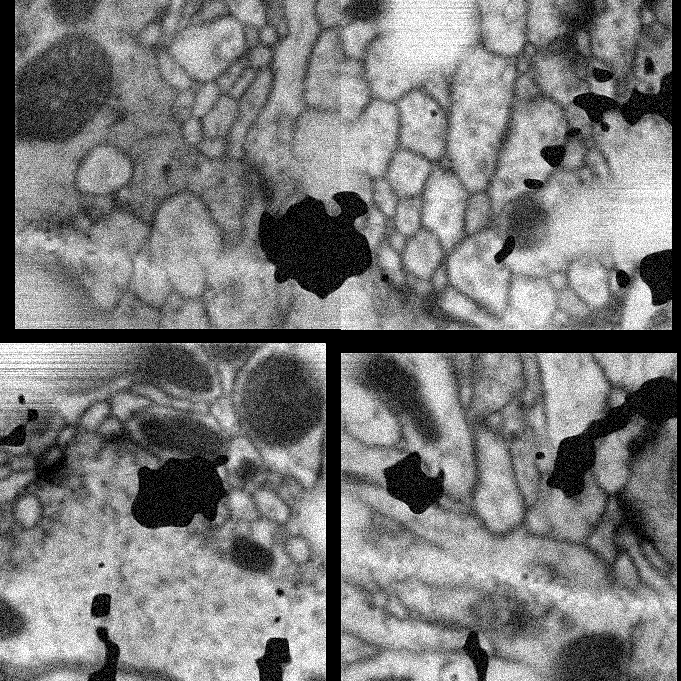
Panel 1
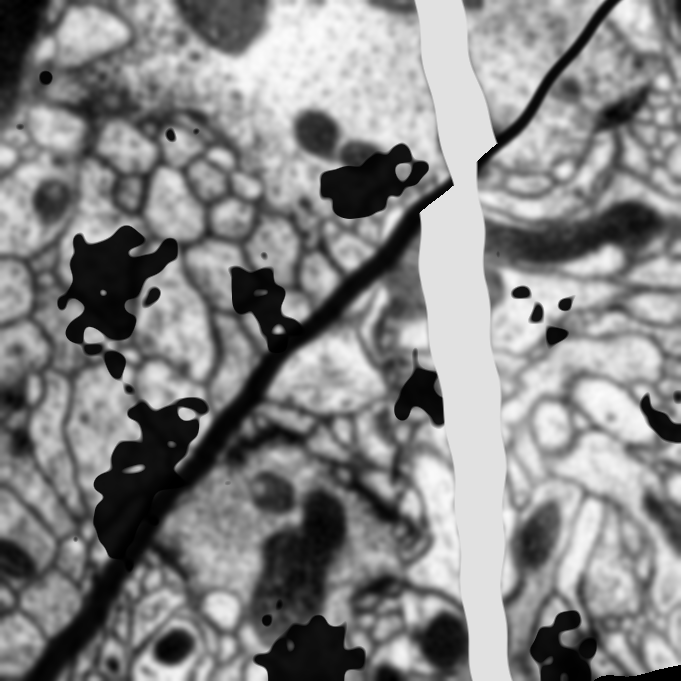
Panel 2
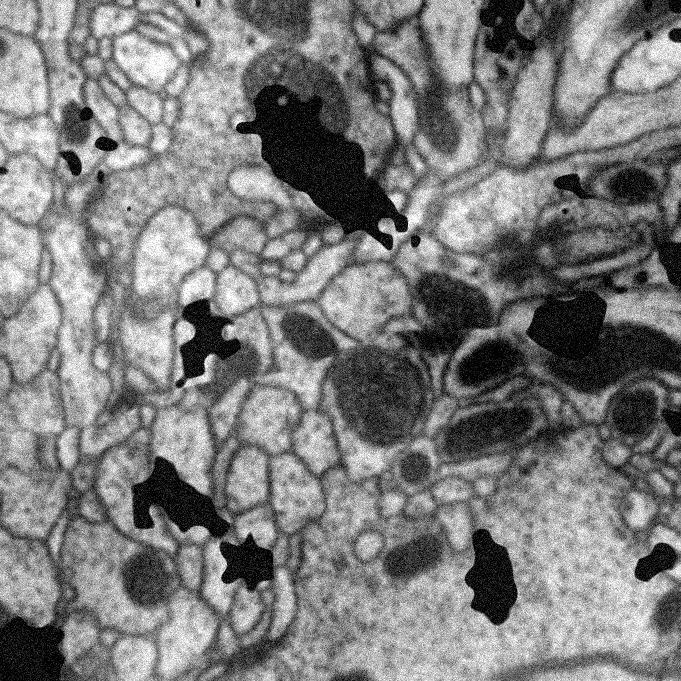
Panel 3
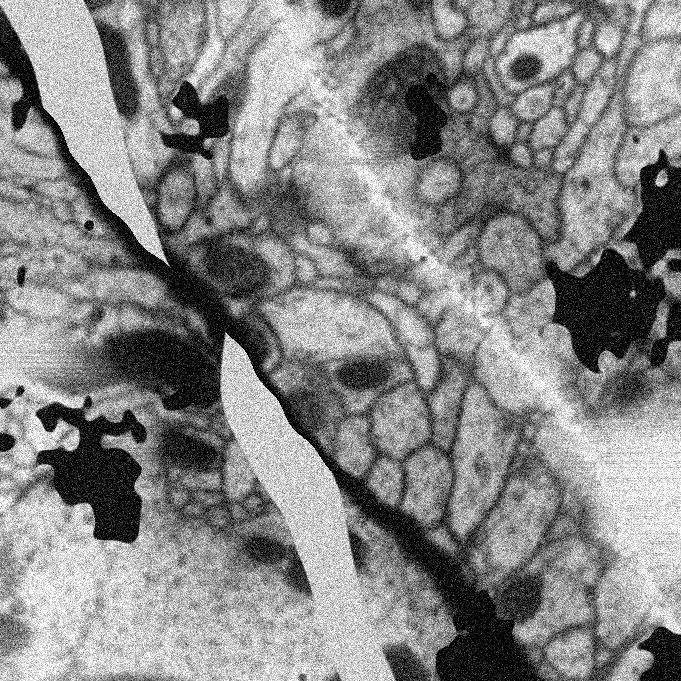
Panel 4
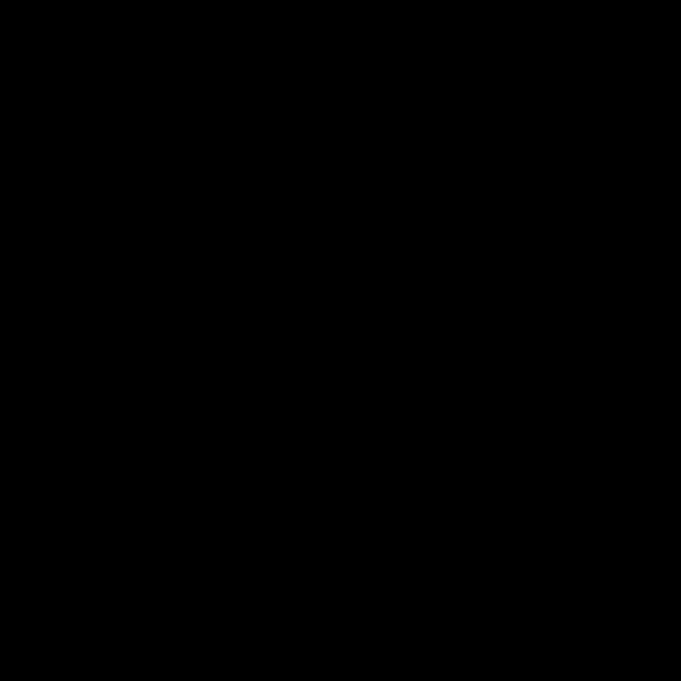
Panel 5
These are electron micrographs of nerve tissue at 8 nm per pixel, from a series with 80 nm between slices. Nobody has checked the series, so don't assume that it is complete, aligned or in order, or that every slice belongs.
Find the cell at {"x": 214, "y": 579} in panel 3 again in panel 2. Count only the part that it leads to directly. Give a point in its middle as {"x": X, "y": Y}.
{"x": 175, "y": 215}

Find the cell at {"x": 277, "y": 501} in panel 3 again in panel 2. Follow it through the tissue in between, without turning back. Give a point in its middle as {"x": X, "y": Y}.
{"x": 272, "y": 248}

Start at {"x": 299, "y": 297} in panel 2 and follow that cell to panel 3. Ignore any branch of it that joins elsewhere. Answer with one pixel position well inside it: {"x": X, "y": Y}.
{"x": 269, "y": 415}

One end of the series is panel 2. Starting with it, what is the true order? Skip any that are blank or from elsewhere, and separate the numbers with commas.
2, 4, 1, 3

